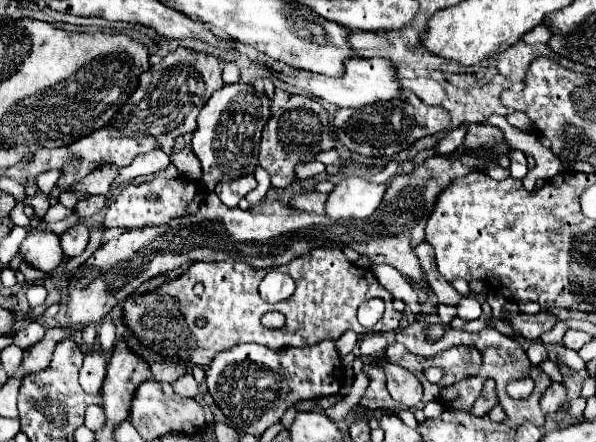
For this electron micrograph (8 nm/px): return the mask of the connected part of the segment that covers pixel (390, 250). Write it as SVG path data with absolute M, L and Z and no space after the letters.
M462 154L460 158L454 156L432 156L428 158L422 166L418 166L414 172L410 174L402 174L396 176L384 196L384 204L376 210L376 214L372 214L372 218L360 220L360 222L336 222L328 216L320 216L320 214L312 214L312 212L304 212L298 210L286 202L280 200L266 200L262 202L262 206L258 208L250 208L250 210L240 210L230 208L226 204L220 202L220 198L216 194L208 194L202 208L196 214L190 214L186 218L176 218L172 220L168 226L146 226L140 230L130 230L130 232L122 232L118 238L108 240L106 244L102 244L78 270L76 276L70 280L68 284L68 308L66 308L66 318L70 320L70 324L94 324L94 322L102 322L102 318L114 308L118 306L124 298L132 296L136 292L136 288L146 282L152 276L170 272L174 268L178 268L184 262L194 262L194 260L204 260L204 262L216 262L216 260L240 260L246 262L248 266L252 264L254 268L274 268L274 266L282 266L288 264L290 260L304 256L308 252L312 252L314 248L320 246L336 246L336 248L344 248L344 246L352 246L358 254L368 256L374 264L390 264L396 270L400 270L404 276L410 276L412 282L420 284L422 288L428 288L418 258L414 254L414 248L424 240L424 226L426 220L434 208L434 200L440 194L440 190L444 190L444 186L450 184L450 180L456 180L460 176L466 176L472 170L482 170L486 164L486 160L476 158L472 154Z

